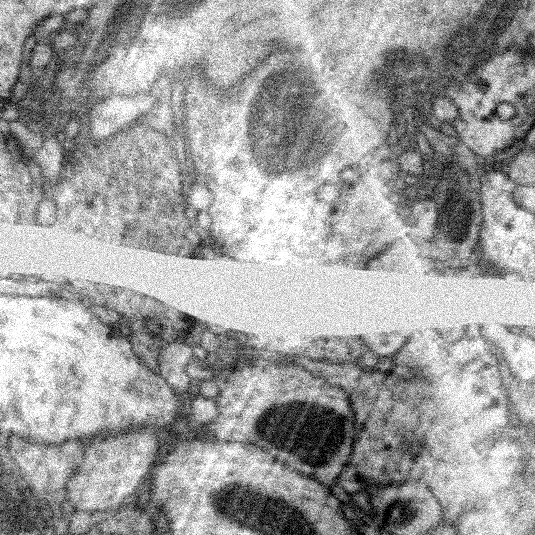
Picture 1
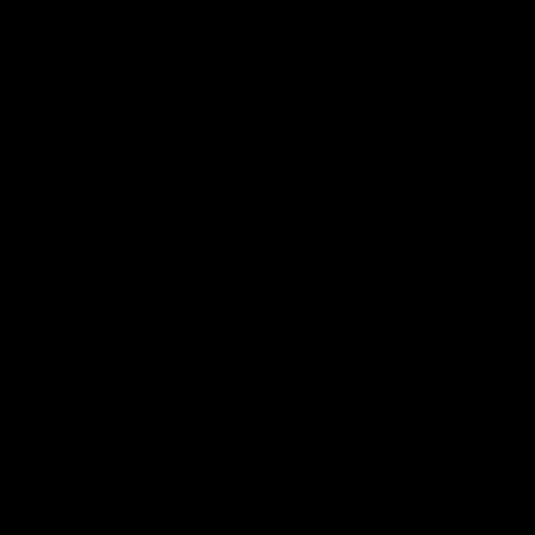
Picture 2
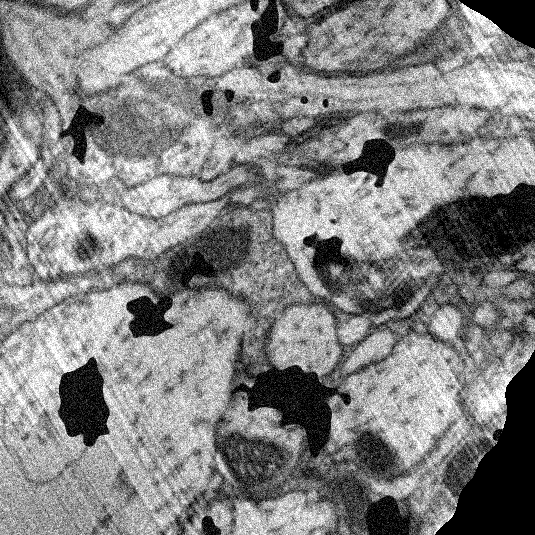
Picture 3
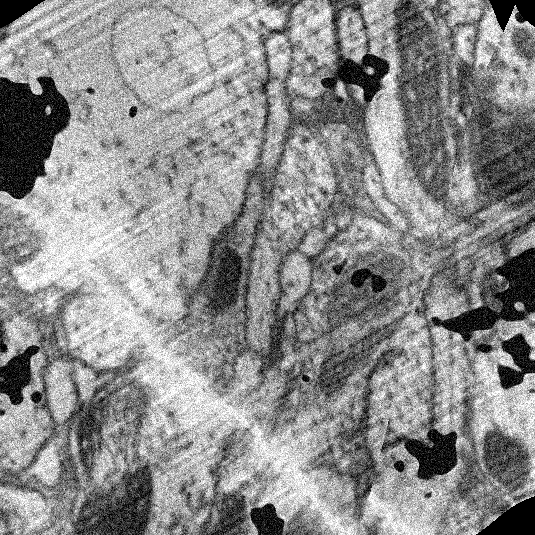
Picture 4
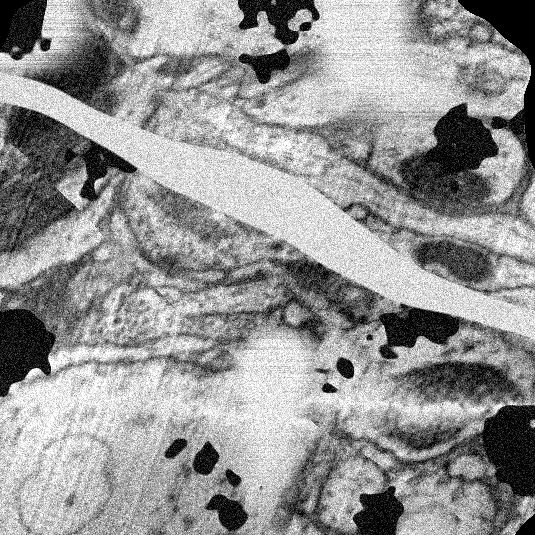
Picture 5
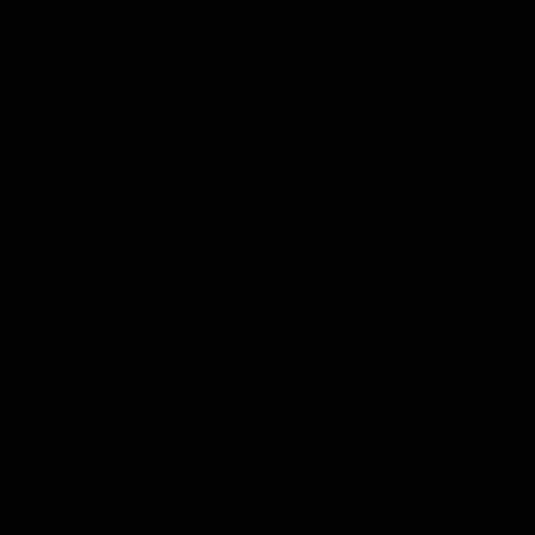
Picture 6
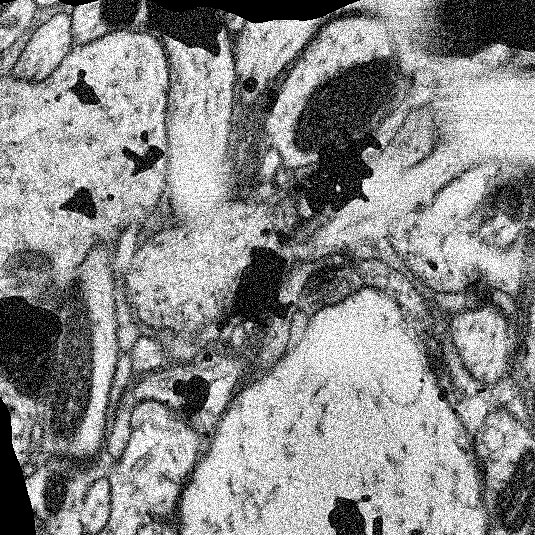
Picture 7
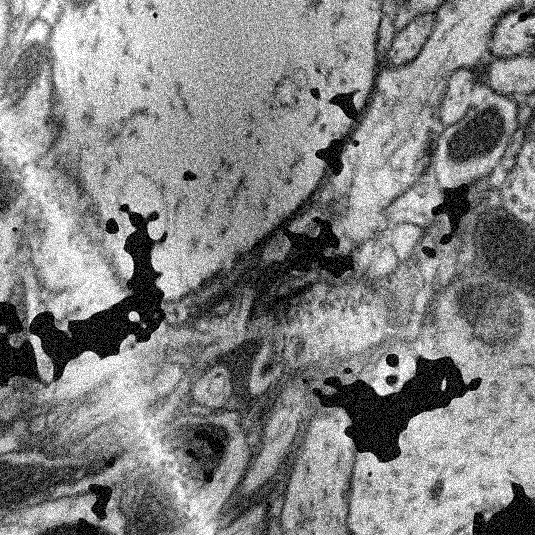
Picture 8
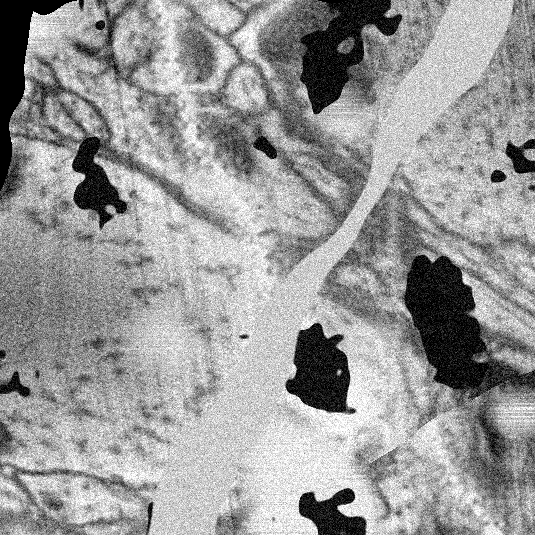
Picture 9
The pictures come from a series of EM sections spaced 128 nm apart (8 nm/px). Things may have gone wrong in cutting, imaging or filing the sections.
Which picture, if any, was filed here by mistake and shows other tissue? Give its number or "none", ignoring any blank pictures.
1

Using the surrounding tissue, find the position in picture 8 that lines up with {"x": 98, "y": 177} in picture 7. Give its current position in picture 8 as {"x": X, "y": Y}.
{"x": 426, "y": 422}

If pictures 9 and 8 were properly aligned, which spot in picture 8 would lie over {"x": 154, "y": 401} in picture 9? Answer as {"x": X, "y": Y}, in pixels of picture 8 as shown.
{"x": 134, "y": 153}

